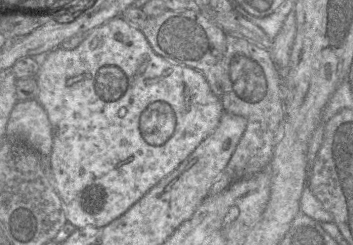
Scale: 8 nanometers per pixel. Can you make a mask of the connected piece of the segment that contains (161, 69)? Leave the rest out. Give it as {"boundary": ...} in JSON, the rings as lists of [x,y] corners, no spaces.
{"boundary":[[[122,16],[115,17],[86,34],[84,40],[75,49],[64,50],[57,47],[40,60],[35,76],[38,85],[36,100],[45,109],[53,136],[49,161],[54,177],[54,185],[64,207],[67,222],[77,229],[93,226],[99,229],[122,216],[139,201],[152,187],[178,168],[197,147],[217,128],[224,113],[220,97],[216,96],[204,75],[194,68],[179,65],[156,54],[143,32],[125,21]]]}

